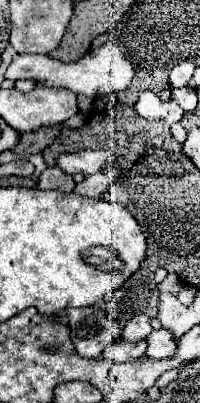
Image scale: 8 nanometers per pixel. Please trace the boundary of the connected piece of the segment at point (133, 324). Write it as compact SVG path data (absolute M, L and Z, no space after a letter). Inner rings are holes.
M135 315L133 319L129 319L123 327L123 335L121 339L125 341L141 341L151 333L151 325L149 325L149 317L147 315Z

